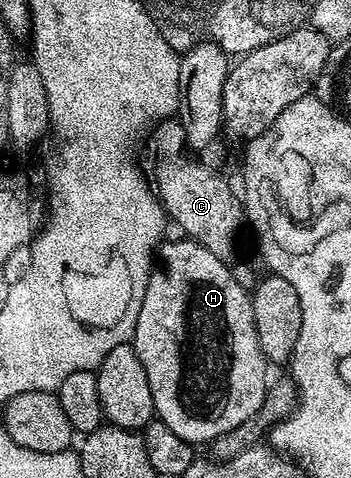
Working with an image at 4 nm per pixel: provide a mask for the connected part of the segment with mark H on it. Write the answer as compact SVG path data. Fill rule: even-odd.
M165 241L159 247L159 258L148 277L142 312L138 312L138 324L130 345L136 350L138 360L142 360L142 368L146 368L150 396L154 396L155 417L177 436L182 436L182 440L199 444L212 442L238 429L263 408L270 363L258 344L251 293L234 280L229 263L218 260L218 256L202 244L183 241Z

